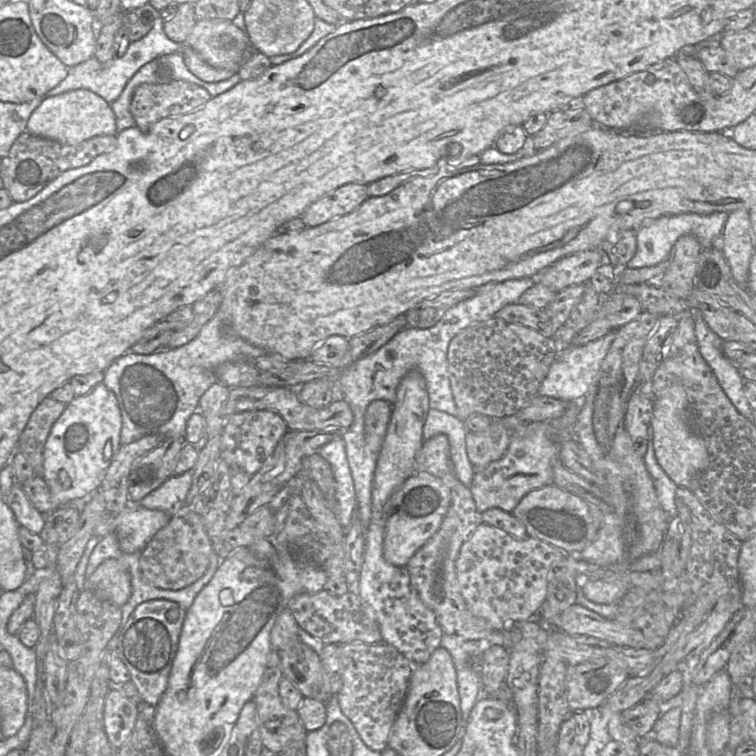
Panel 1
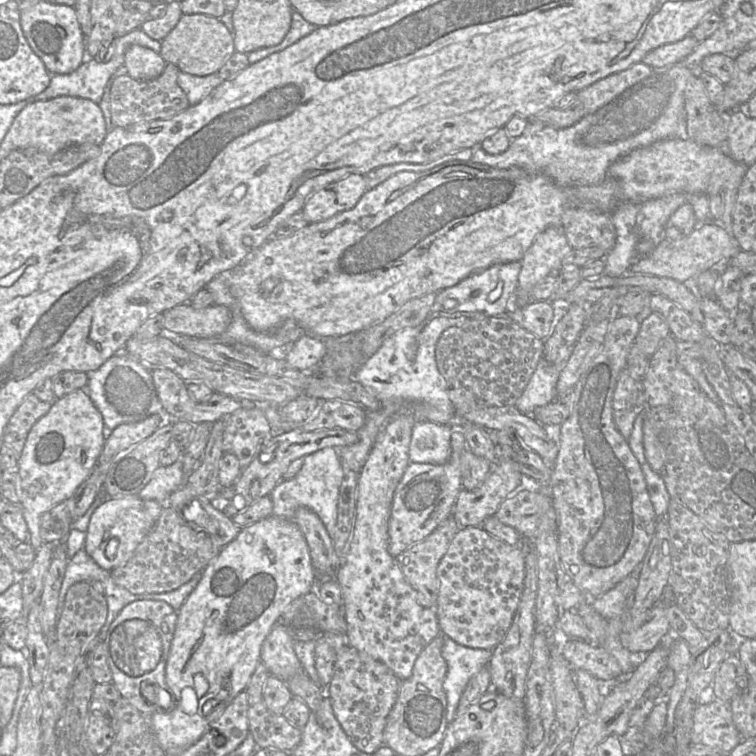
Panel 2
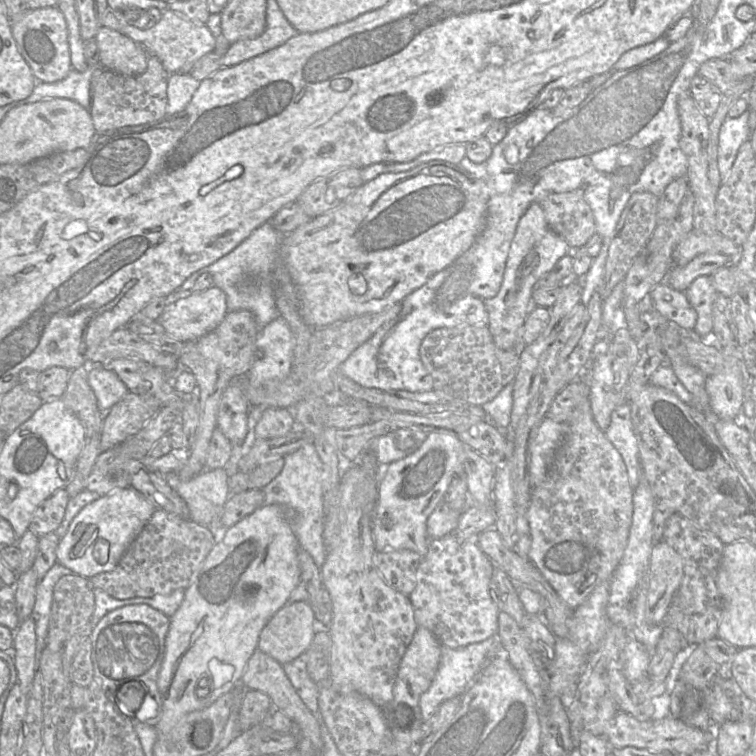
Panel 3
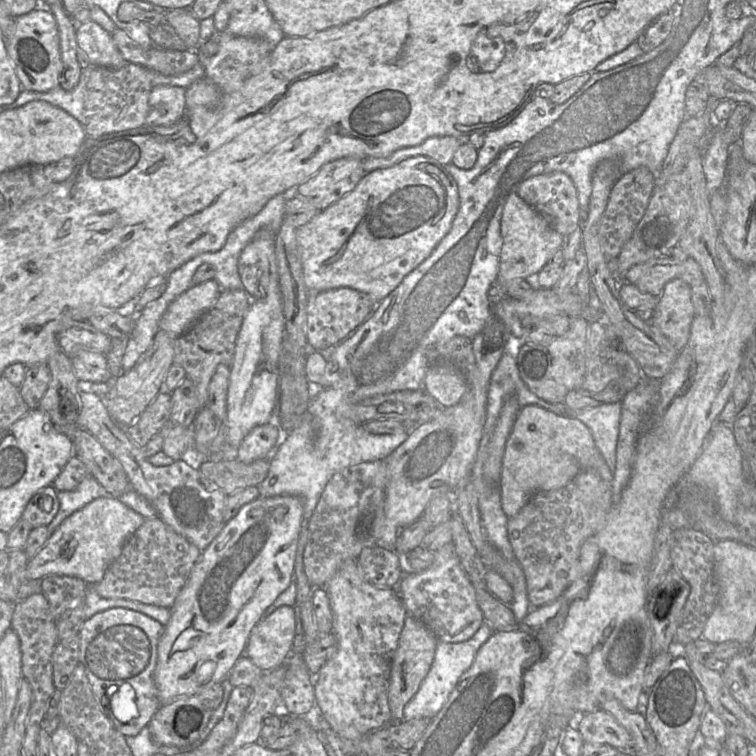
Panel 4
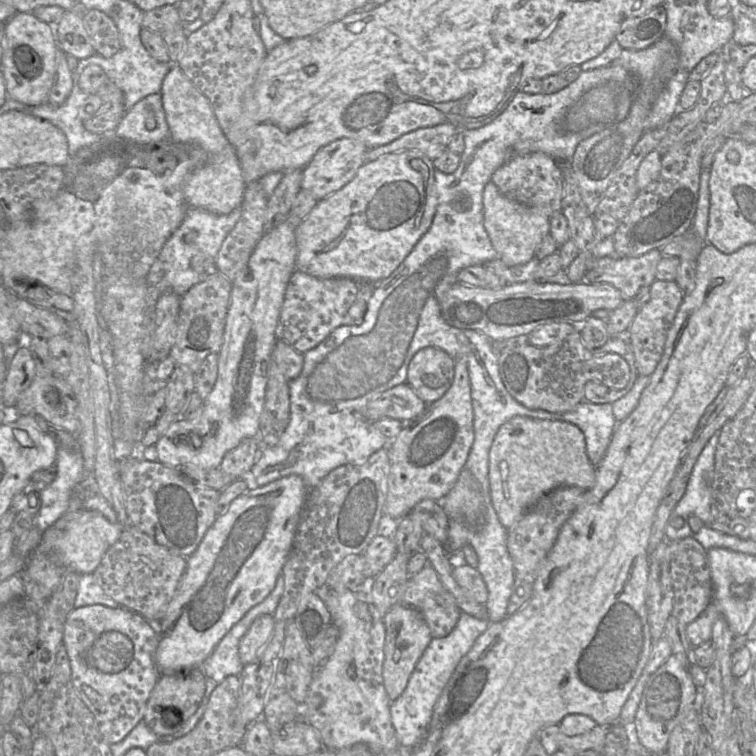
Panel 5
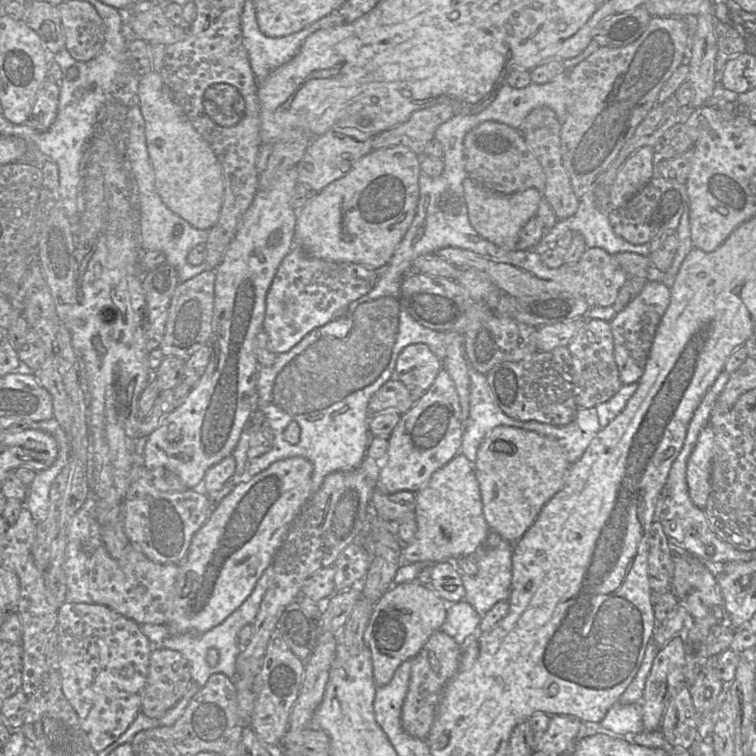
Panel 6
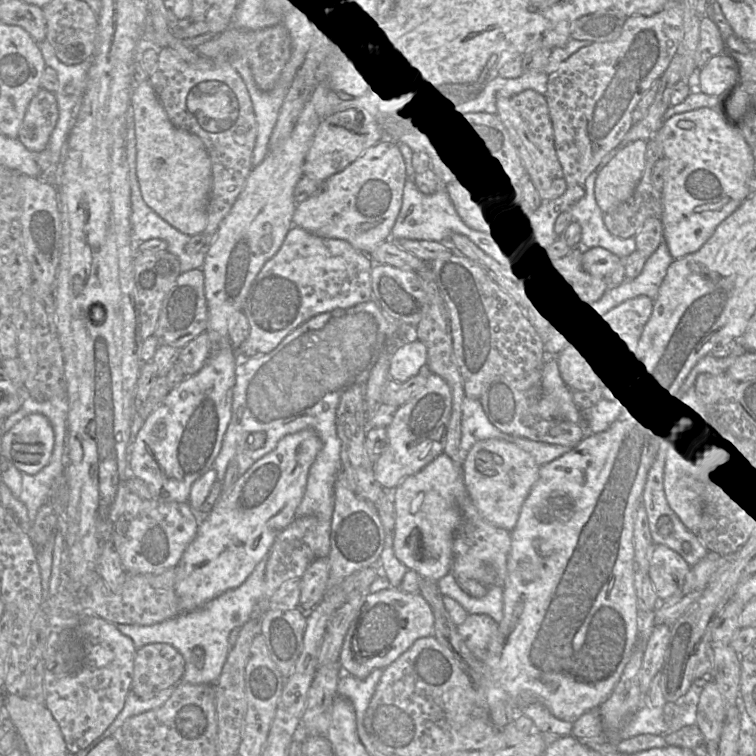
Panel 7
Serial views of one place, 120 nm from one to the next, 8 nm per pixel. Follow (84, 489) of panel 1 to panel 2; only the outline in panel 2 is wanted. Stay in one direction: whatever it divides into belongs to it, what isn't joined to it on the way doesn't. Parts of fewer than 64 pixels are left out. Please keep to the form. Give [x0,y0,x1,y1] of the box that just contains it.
[16,388,110,548]

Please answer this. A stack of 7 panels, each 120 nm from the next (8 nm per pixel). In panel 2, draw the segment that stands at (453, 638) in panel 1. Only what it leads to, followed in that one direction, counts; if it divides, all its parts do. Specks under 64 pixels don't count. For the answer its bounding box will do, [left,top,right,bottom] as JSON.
[442,636,492,720]

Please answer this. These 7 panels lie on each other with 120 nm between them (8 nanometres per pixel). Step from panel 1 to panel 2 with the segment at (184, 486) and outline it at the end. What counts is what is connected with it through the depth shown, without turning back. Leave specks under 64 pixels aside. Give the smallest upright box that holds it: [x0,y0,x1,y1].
[139,457,184,509]

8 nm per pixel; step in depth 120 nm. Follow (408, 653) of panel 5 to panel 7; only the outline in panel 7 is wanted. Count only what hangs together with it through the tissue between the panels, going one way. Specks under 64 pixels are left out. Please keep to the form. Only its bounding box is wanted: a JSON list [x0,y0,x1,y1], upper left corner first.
[339,588,435,678]

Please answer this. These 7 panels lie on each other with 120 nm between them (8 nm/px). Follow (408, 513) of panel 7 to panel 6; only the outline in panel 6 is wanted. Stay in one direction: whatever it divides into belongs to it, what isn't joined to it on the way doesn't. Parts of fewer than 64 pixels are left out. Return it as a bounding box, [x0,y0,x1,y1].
[402,452,491,563]

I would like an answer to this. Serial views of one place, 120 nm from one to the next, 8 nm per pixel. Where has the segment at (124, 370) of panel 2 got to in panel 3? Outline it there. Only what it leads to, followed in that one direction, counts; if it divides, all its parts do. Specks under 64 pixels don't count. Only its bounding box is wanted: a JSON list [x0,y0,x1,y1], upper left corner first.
[87,364,129,411]

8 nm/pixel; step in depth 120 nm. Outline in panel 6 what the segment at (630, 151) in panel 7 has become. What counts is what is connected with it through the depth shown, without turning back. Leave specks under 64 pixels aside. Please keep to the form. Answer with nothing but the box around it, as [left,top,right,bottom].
[610,146,653,208]

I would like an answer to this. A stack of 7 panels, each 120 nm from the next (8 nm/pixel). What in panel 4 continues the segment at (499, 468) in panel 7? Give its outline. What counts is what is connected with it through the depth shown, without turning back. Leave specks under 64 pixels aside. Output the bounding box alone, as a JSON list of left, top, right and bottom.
[498,406,612,518]

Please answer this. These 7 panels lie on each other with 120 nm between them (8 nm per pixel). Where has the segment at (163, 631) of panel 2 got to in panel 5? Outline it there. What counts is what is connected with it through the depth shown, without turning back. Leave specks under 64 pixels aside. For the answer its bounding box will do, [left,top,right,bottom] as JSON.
[63,607,160,745]

